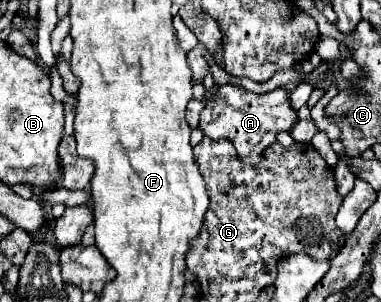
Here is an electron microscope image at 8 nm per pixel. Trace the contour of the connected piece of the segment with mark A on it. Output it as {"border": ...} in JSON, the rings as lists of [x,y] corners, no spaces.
{"border":[[[222,85],[216,89],[216,93],[206,101],[206,107],[200,115],[198,127],[202,133],[210,139],[226,137],[234,143],[240,159],[244,163],[260,163],[262,151],[276,141],[276,133],[290,131],[290,127],[296,123],[298,115],[290,107],[288,93],[284,89],[274,89],[272,93],[256,94],[236,87],[236,85]]]}

